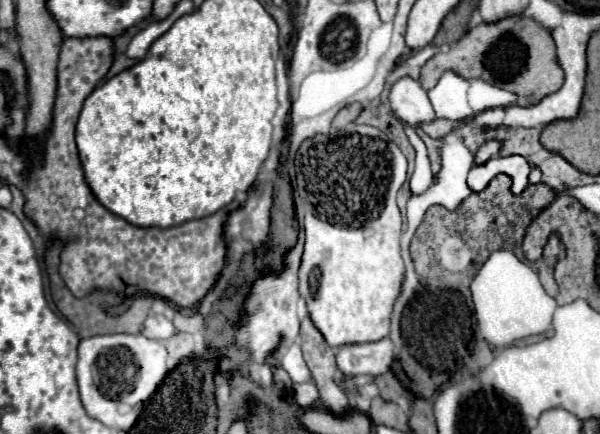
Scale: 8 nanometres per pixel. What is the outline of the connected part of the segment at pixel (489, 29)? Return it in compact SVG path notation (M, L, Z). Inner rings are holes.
M522 16L470 28L468 34L460 38L446 54L438 52L422 66L420 86L424 90L434 88L438 78L448 70L456 72L466 80L482 78L500 88L508 88L512 94L516 94L518 106L538 104L542 98L554 94L564 82L564 72L556 64L556 48L550 30L542 28L534 20L524 20Z

